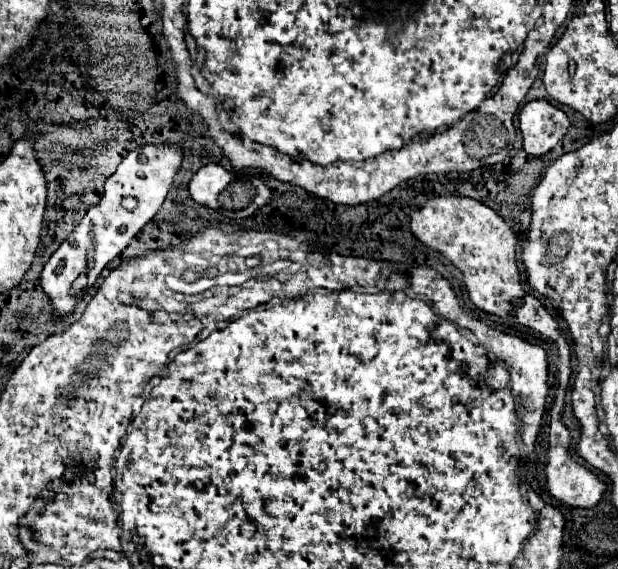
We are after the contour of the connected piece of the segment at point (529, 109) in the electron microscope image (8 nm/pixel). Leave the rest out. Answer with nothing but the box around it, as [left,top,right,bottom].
[520,100,568,156]

